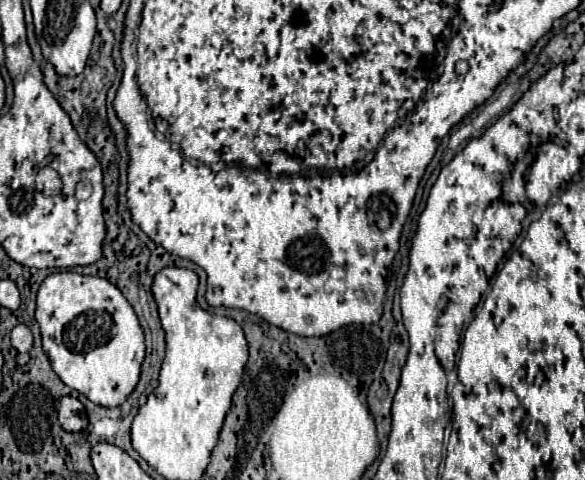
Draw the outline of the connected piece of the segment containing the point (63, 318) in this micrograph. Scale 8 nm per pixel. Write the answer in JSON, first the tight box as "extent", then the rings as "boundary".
{"extent":[36,272,146,408],"boundary":[[[78,272],[50,274],[38,290],[36,320],[42,330],[44,352],[66,386],[106,408],[126,402],[140,380],[146,344],[134,308],[114,284]]]}

